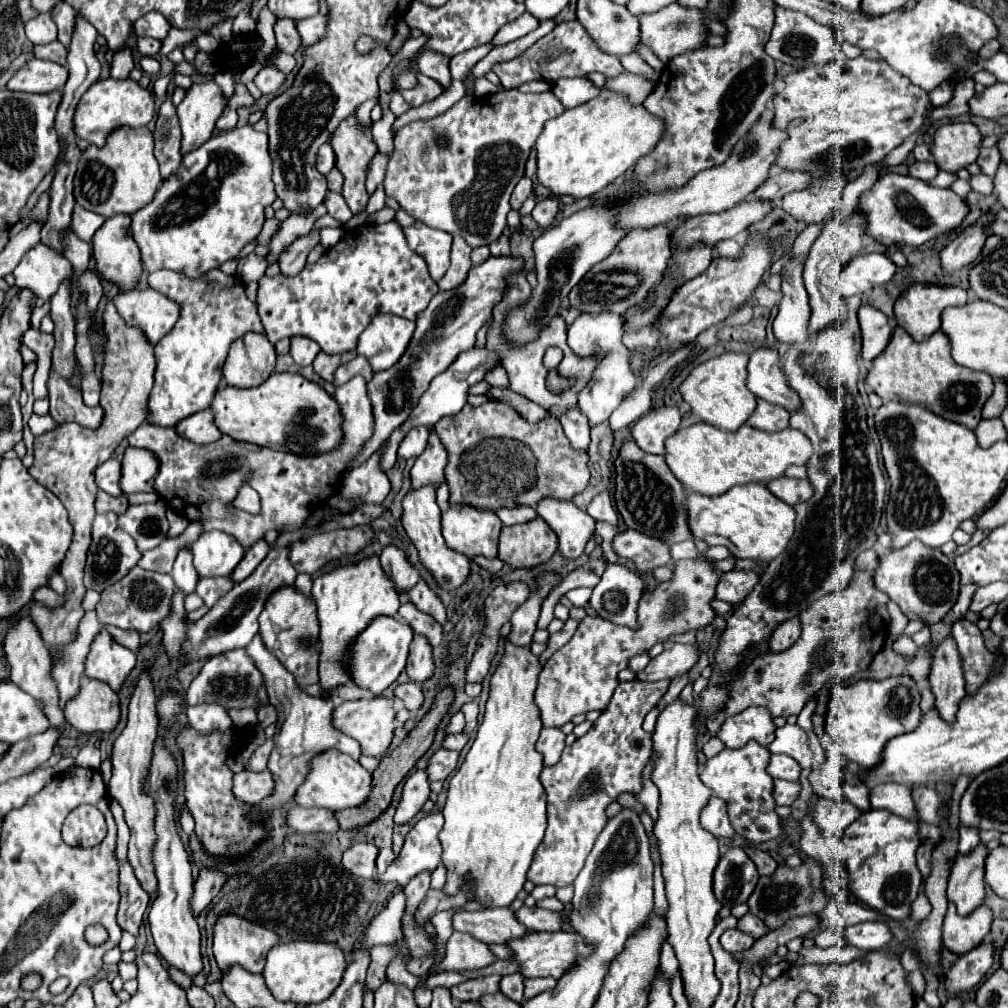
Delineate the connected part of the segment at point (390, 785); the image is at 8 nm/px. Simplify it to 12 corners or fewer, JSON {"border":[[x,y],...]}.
{"border":[[443,689],[415,731],[373,771],[365,803],[335,811],[341,829],[367,825],[431,747],[453,701]]}

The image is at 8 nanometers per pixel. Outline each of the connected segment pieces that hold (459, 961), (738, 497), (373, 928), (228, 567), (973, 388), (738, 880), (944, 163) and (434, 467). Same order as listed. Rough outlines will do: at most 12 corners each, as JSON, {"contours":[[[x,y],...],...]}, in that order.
{"contours":[[[455,931],[447,941],[441,971],[481,969],[495,961],[483,941]],[[765,485],[689,493],[695,539],[769,563],[795,509]],[[399,889],[363,931],[363,945],[389,945],[401,933],[405,893]],[[205,531],[191,545],[201,577],[227,577],[243,559],[241,543]],[[895,327],[867,385],[975,429],[993,377]],[[731,847],[715,867],[713,893],[745,903],[759,881],[755,863]],[[945,123],[933,135],[939,169],[957,173],[977,159],[973,123]],[[429,427],[429,443],[411,467],[411,489],[439,487],[447,451]]]}

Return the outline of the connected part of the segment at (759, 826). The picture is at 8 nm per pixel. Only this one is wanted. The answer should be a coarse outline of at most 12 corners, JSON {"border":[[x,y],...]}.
{"border":[[757,741],[707,759],[701,781],[753,845],[781,823]]}

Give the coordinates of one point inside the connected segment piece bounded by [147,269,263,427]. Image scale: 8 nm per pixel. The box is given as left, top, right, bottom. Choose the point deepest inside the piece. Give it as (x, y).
(215, 311)

